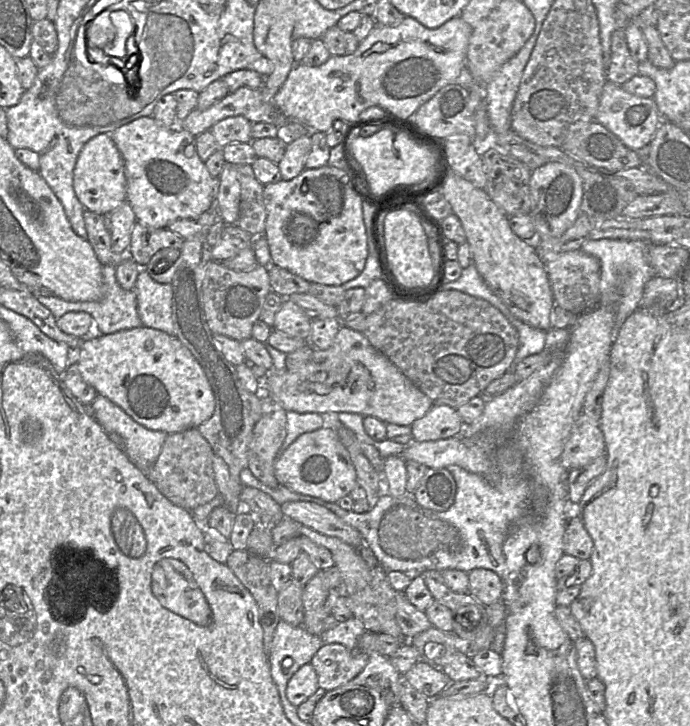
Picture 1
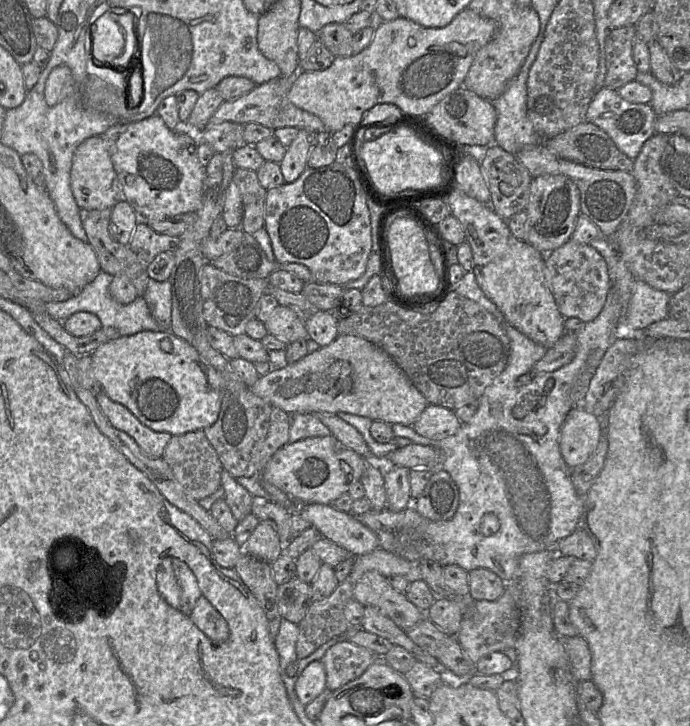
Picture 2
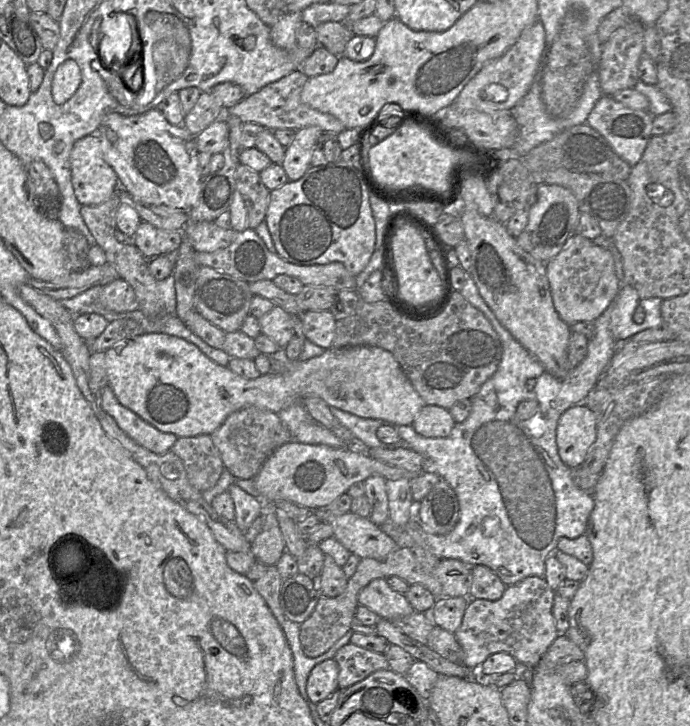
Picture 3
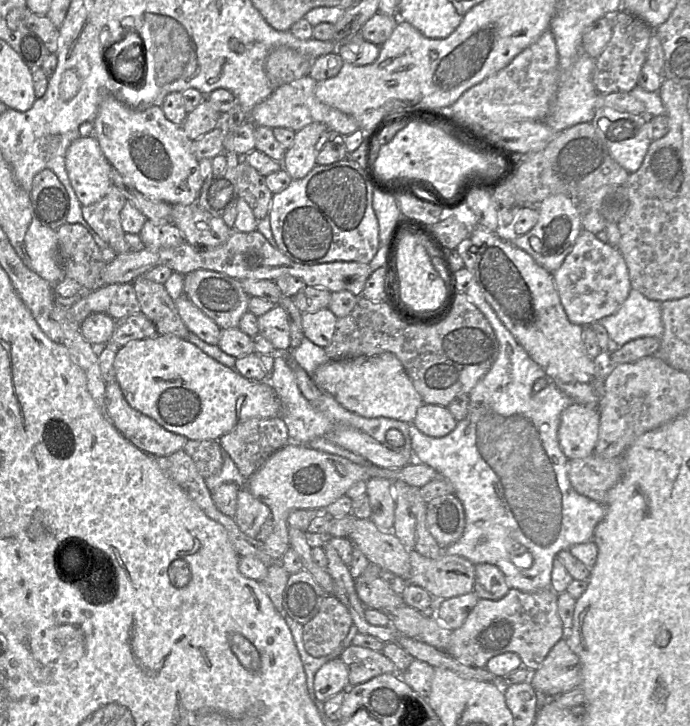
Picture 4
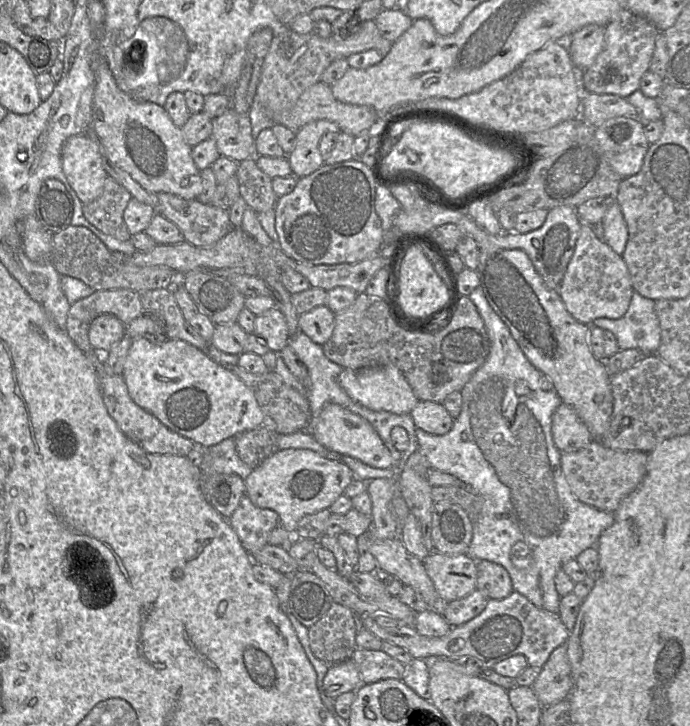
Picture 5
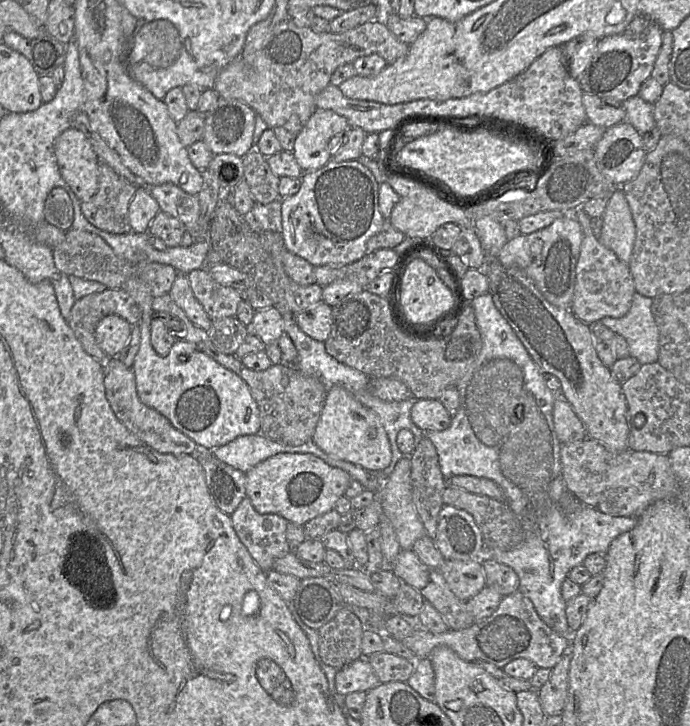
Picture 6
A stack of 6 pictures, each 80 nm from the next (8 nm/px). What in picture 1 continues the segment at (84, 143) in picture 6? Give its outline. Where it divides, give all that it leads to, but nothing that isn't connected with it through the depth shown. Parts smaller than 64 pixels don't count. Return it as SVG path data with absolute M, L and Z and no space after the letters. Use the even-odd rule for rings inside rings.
M99 134L83 146L74 168L73 188L85 210L96 214L108 215L126 201L124 160L110 134Z

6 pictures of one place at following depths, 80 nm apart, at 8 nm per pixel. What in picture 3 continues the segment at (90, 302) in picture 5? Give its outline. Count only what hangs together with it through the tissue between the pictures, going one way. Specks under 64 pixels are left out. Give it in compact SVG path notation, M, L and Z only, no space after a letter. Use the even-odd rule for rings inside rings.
M122 278L104 285L98 302L105 309L116 313L128 313L139 309L133 288Z

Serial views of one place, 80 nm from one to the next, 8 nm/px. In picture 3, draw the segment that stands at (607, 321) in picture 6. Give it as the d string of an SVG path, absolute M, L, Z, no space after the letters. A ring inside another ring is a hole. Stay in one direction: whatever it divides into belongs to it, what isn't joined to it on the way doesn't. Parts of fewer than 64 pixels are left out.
M623 284L612 302L610 329L616 341L645 329L662 327L662 302L658 297L640 299L634 287Z

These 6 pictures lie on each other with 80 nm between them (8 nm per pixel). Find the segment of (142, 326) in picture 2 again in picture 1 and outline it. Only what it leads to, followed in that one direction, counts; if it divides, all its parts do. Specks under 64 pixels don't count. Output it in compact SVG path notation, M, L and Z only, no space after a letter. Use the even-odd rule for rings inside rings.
M103 266L102 276L104 295L99 301L70 302L51 294L36 294L36 298L43 306L50 310L56 319L68 312L86 312L90 314L94 319L94 333L96 335L108 335L121 330L141 327L142 322L137 311L137 297L135 292L133 290L125 290L119 285L114 266Z

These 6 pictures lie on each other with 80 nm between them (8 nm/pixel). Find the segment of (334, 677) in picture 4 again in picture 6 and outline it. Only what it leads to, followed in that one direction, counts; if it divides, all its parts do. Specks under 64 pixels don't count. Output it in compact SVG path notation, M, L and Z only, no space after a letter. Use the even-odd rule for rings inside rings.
M364 657L337 670L335 677L335 691L344 696L352 692L367 692L380 684L373 668Z

